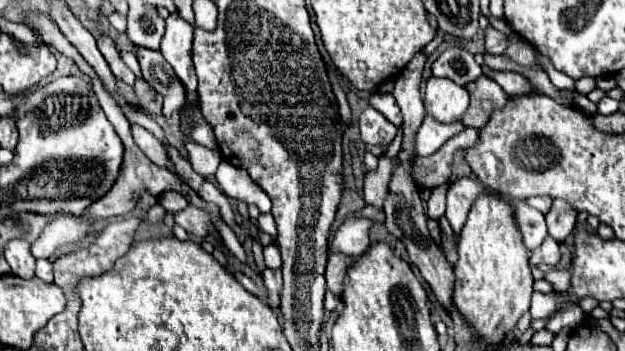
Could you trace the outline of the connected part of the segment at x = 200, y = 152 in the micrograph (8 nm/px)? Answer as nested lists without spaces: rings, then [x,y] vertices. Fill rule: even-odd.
[[[185,136],[185,148],[191,156],[191,166],[197,174],[201,176],[211,176],[217,172],[217,166],[221,162],[221,154],[219,150],[209,150],[205,146],[199,146],[195,142],[187,142],[187,136]]]

